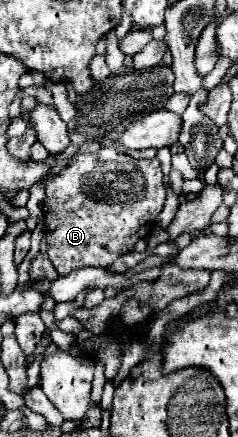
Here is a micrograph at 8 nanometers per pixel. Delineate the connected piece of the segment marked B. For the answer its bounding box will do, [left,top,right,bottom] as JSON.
[44,147,166,275]

